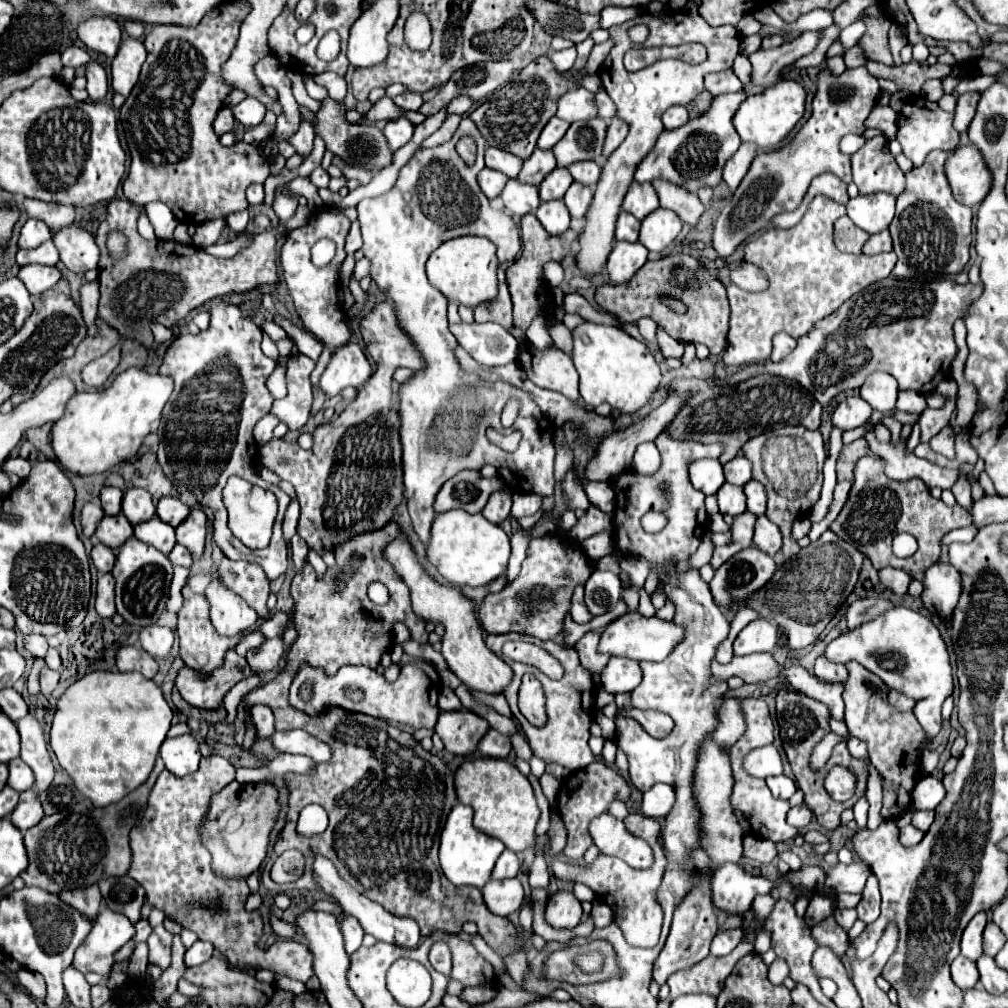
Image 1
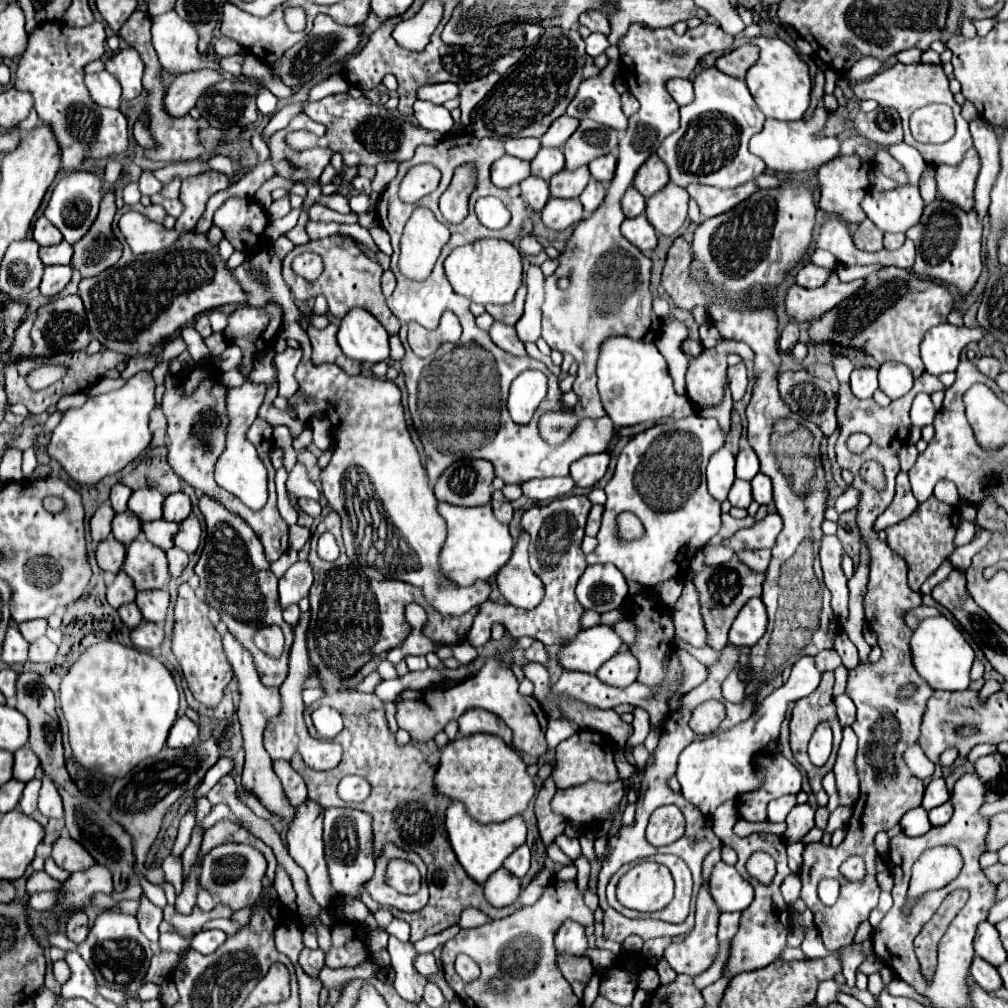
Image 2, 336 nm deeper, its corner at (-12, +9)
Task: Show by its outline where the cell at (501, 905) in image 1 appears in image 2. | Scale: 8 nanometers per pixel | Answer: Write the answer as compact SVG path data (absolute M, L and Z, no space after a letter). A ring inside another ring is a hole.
M500 867L494 875L488 877L488 881L484 883L484 893L486 899L490 901L490 905L494 907L506 907L512 905L514 901L518 901L522 891L522 881L518 877L514 877L508 869Z

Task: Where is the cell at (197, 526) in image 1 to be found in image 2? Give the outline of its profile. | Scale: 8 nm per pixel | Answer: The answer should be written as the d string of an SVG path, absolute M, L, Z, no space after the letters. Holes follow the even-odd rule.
M190 513L190 517L180 523L180 531L178 531L178 535L174 537L174 543L176 543L176 547L180 547L180 549L184 549L186 553L192 555L192 553L198 549L200 533L202 533L200 521L196 519L194 513Z

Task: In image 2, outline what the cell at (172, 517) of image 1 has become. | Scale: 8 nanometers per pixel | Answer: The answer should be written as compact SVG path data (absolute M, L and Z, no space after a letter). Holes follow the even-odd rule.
M178 491L178 493L172 493L166 497L166 501L164 501L164 519L166 521L182 523L190 513L192 513L192 503L186 493Z

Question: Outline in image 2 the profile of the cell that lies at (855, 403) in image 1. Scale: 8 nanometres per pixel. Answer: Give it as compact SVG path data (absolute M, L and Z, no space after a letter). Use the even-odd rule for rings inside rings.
M854 369L850 377L850 387L858 399L870 399L878 389L876 369Z

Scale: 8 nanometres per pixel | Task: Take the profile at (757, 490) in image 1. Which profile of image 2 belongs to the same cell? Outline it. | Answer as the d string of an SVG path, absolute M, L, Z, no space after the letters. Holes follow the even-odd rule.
M758 473L752 479L752 495L754 495L754 501L756 503L768 505L772 501L772 483L770 483L770 477Z

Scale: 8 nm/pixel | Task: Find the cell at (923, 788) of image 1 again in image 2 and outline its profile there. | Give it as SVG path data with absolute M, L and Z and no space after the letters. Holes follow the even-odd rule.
M932 779L928 785L926 785L926 793L924 793L924 801L922 801L922 807L926 811L946 803L950 799L948 795L948 789L944 785L944 779Z

